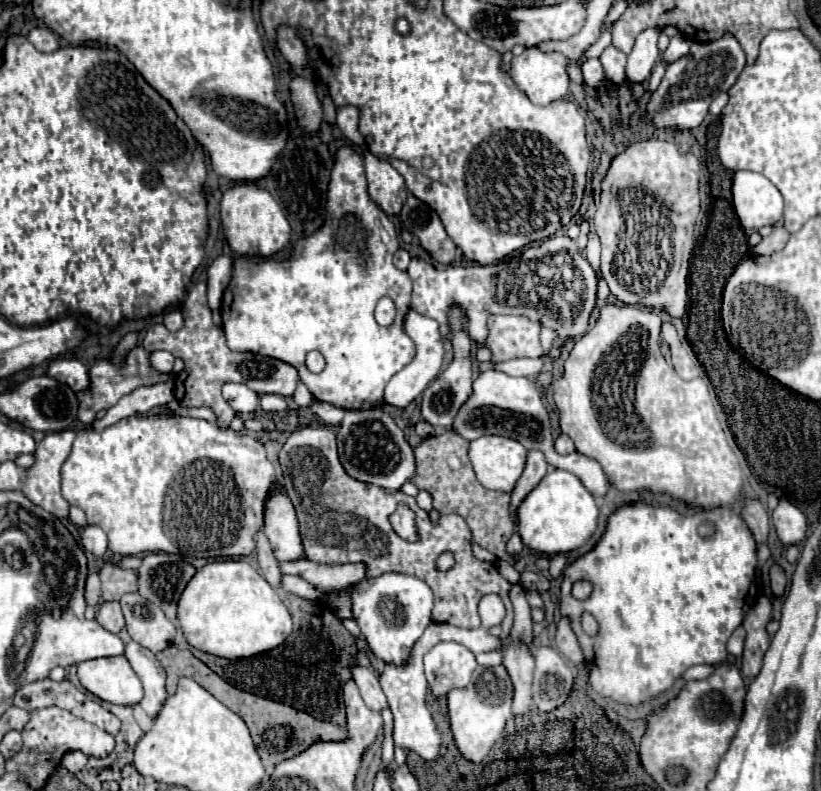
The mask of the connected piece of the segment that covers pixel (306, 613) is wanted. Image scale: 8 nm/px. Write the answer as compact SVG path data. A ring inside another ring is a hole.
M285 594L285 606L293 616L293 632L281 646L271 652L243 660L225 660L201 650L191 652L223 680L235 684L245 692L285 702L297 710L305 710L319 720L345 726L345 706L339 698L339 688L343 686L345 678L351 678L351 668L357 664L357 658L351 654L357 652L355 638L347 632L341 620L321 602L311 602L295 594ZM279 660L283 660L283 664ZM303 670L305 676L301 676Z

